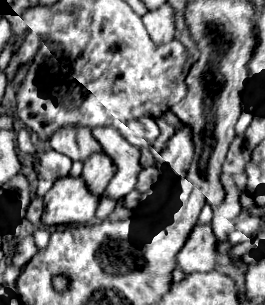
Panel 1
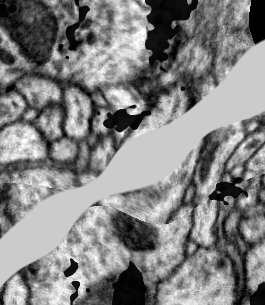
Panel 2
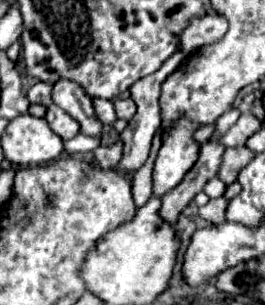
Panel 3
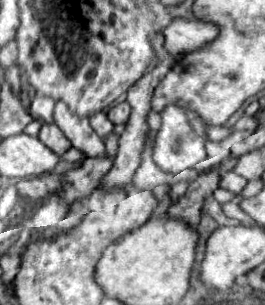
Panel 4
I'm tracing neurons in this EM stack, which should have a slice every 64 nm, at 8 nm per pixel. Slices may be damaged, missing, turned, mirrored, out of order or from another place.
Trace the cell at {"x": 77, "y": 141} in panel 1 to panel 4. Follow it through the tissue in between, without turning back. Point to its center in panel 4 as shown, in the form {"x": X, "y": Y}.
{"x": 83, "y": 138}

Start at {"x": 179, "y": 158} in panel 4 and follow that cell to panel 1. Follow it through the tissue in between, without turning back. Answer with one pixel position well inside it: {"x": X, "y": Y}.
{"x": 199, "y": 254}

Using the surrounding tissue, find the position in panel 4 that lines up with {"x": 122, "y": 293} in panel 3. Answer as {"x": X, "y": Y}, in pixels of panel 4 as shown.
{"x": 150, "y": 293}

